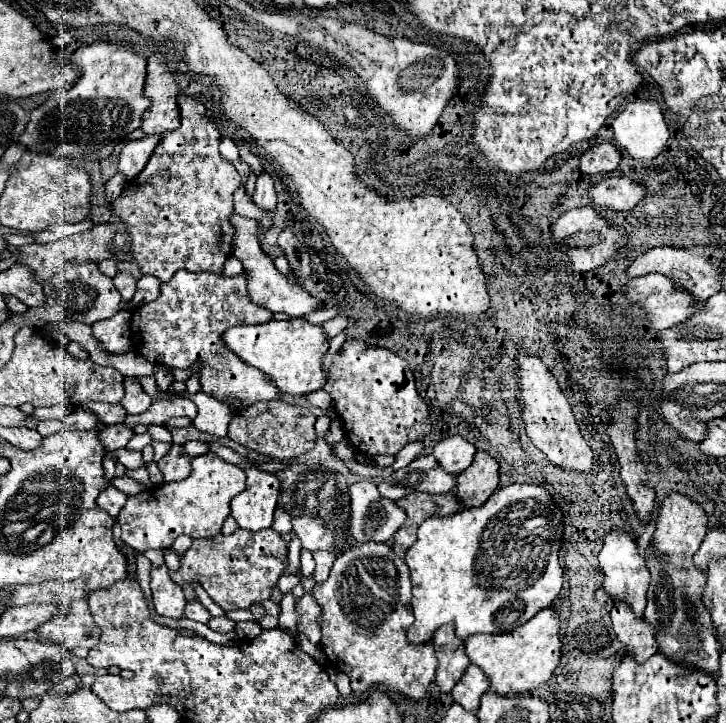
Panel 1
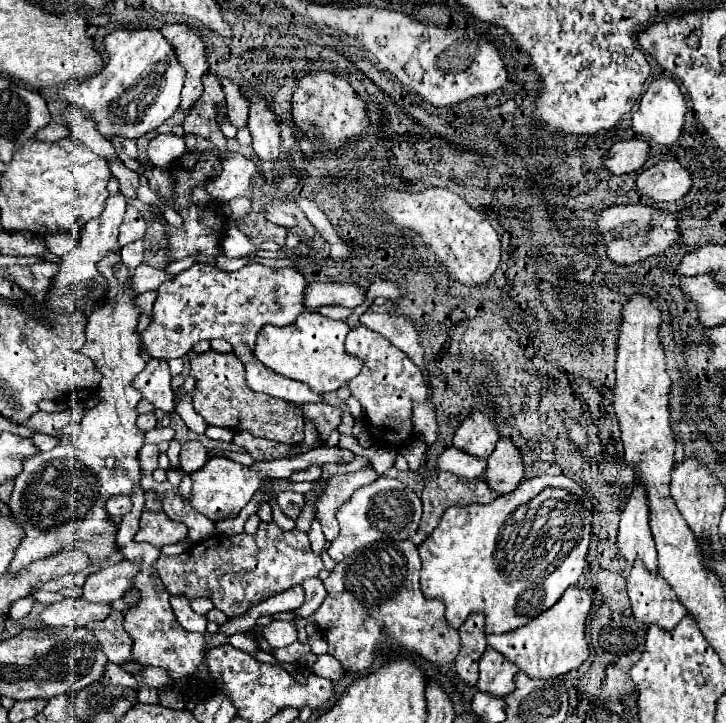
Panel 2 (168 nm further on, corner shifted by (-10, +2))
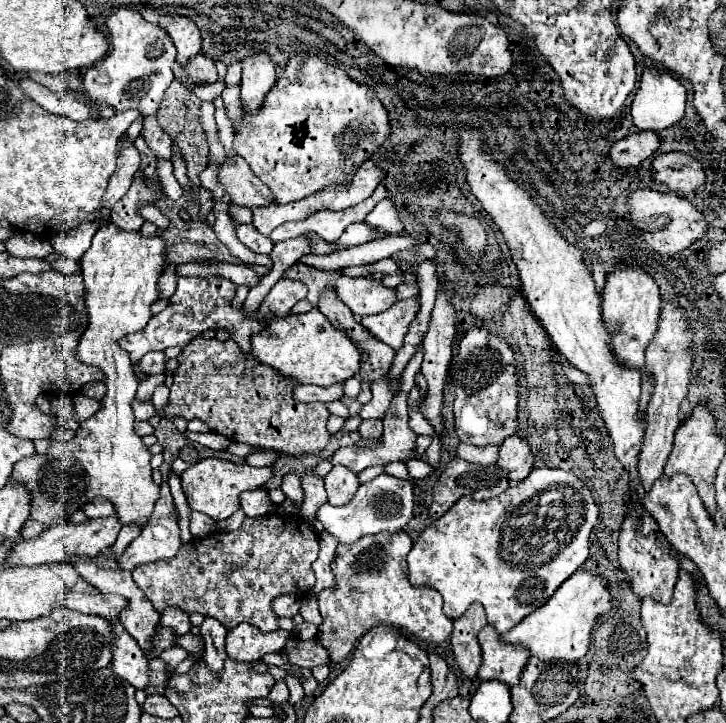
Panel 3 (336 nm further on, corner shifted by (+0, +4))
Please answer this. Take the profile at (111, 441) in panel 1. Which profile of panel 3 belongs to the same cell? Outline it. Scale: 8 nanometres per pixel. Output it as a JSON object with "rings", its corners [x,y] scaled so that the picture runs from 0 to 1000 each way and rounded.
{"rings":[[[185,555],[182,563],[185,563],[185,577],[193,580],[193,582],[204,582],[207,577],[212,577],[212,563],[209,563],[207,555],[198,555],[198,557]]]}

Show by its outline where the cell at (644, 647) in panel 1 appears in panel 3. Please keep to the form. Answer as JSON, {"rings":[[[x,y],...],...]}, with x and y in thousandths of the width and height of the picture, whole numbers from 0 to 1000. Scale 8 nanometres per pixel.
{"rings":[[[871,707],[854,732],[854,743],[851,743],[851,776],[857,790],[862,793],[862,801],[871,812],[871,820],[879,823],[882,828],[887,826],[898,826],[906,834],[920,834],[926,828],[926,817],[928,809],[934,804],[934,784],[931,784],[931,770],[915,759],[906,757],[904,751],[904,723],[893,710],[882,710],[882,707]]]}

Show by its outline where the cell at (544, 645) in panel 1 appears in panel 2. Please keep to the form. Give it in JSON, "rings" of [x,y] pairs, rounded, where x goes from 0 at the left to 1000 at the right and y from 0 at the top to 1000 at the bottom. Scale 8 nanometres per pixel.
{"rings":[[[785,812],[774,823],[774,831],[763,837],[763,842],[755,842],[752,848],[747,848],[747,853],[738,853],[719,870],[708,870],[697,878],[672,878],[672,892],[689,900],[705,917],[711,917],[716,928],[722,928],[733,939],[755,939],[777,934],[802,920],[813,906],[804,870],[815,834],[818,828],[807,815]]]}

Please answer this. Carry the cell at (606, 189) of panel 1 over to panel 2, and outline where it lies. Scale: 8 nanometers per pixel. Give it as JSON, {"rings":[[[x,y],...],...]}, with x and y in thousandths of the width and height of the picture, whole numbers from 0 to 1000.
{"rings":[[[909,223],[879,242],[876,259],[901,278],[931,278],[953,261],[953,242],[934,223]]]}

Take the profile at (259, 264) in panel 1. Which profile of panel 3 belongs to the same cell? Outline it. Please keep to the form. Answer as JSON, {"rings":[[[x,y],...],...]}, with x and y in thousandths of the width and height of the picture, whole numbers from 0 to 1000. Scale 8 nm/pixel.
{"rings":[[[468,383],[463,389],[463,408],[493,438],[523,433],[545,416],[543,400],[532,400],[512,383]]]}

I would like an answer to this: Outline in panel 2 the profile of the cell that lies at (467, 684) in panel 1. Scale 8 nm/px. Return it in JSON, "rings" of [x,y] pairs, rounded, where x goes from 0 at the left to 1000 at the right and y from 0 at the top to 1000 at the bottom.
{"rings":[[[669,898],[661,911],[661,939],[658,953],[675,961],[697,964],[708,956],[708,934],[713,931],[713,920],[697,914],[683,898]]]}

